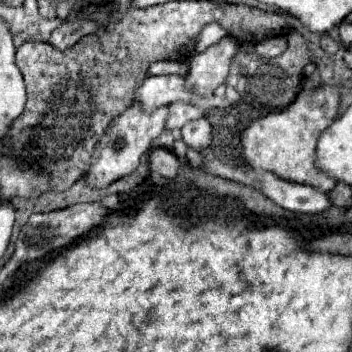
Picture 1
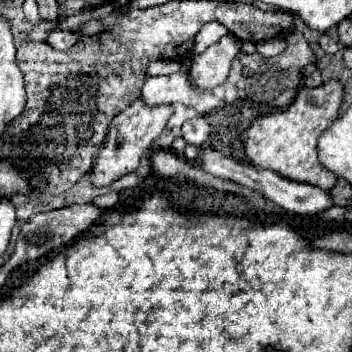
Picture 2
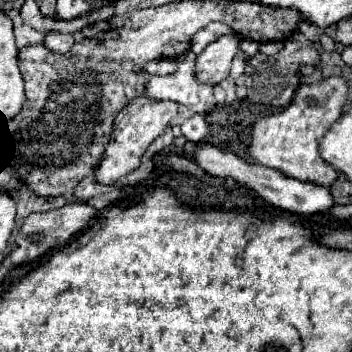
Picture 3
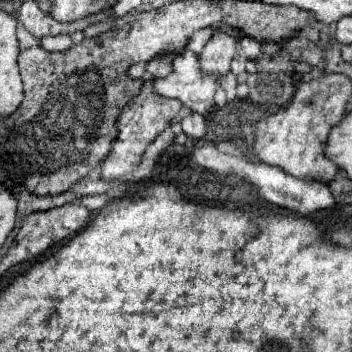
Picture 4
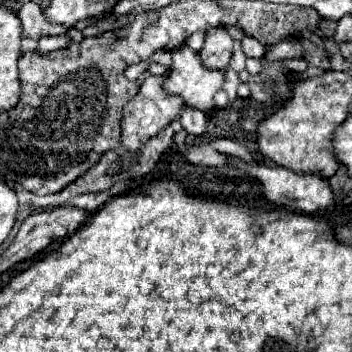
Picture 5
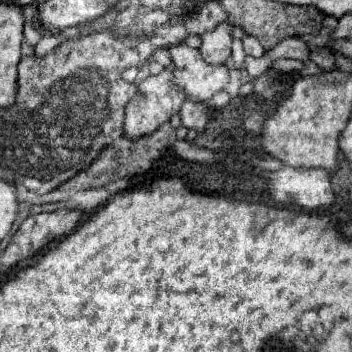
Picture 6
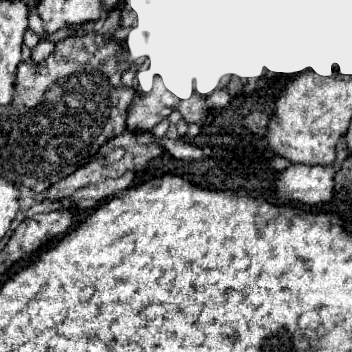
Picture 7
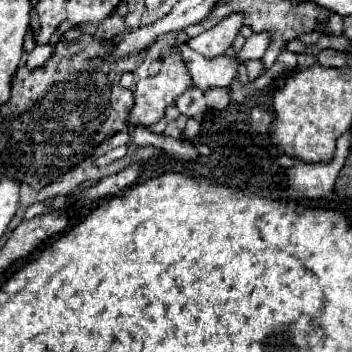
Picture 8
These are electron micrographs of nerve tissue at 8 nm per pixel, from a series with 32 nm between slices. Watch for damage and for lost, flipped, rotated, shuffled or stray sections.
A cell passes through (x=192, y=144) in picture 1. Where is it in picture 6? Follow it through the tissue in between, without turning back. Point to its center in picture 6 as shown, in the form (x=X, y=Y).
(x=189, y=114)

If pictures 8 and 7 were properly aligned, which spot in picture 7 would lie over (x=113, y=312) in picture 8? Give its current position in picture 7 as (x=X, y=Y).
(x=113, y=312)

